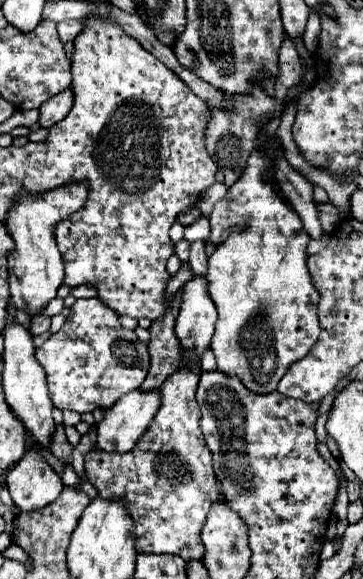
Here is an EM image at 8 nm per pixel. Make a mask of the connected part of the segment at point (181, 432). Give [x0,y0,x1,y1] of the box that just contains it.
[85,370,221,562]

